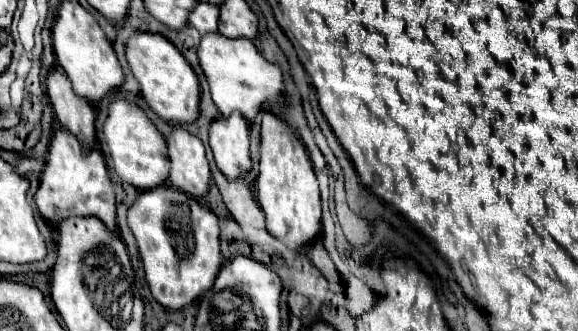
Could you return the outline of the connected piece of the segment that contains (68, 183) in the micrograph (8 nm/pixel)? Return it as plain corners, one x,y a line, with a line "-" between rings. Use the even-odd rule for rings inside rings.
57,129
53,135
41,183
35,193
35,203
41,215
53,225
67,217
97,217
107,229
111,229
113,233
117,231
115,191
101,153
95,149
85,151
81,143
65,129

